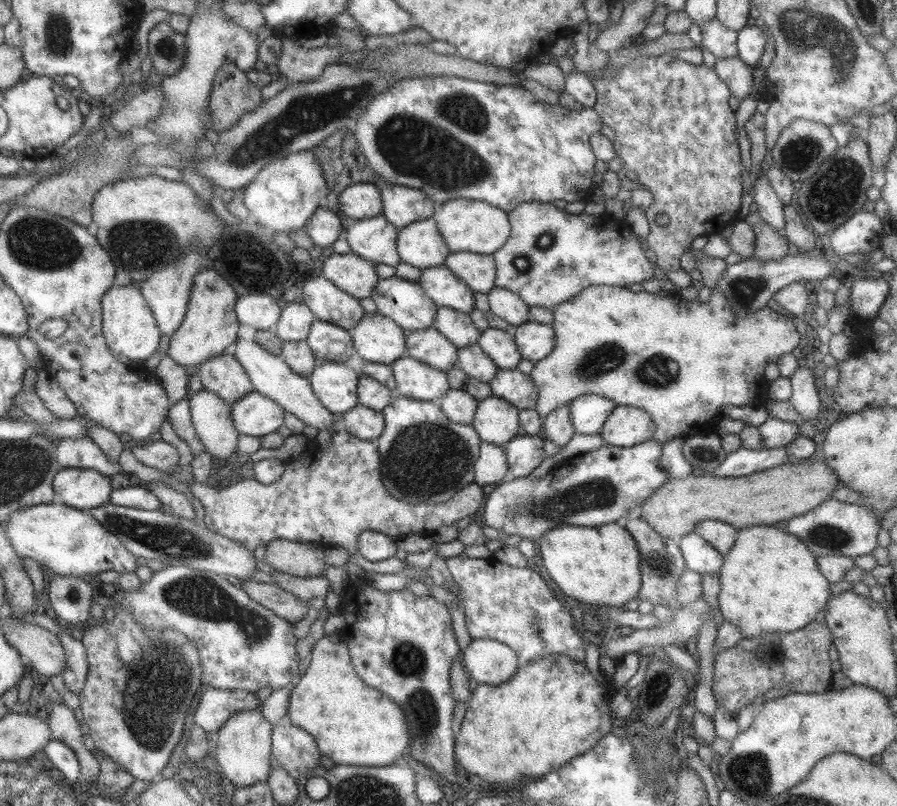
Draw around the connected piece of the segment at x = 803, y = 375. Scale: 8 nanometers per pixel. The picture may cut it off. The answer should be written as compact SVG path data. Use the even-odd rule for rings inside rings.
M798 366L793 374L788 376L792 386L792 393L788 401L798 412L799 420L815 419L819 406L821 406L817 388L813 385L816 377L817 371L812 371L805 366Z

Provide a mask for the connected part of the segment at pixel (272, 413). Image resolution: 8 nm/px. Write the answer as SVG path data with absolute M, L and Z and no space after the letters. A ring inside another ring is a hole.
M253 390L234 402L230 411L235 430L256 437L277 431L286 413L273 399Z

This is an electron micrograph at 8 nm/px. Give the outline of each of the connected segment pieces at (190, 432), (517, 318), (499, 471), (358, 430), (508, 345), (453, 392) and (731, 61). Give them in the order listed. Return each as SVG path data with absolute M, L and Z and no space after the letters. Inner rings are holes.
M185 397L169 405L166 420L175 434L187 444L193 457L204 452L202 442L193 428L190 419L190 406Z
M494 286L487 296L489 311L513 328L530 320L530 307L514 292Z
M480 442L479 454L474 464L474 483L479 486L493 484L508 477L504 447Z
M359 404L344 412L339 422L341 429L368 441L375 441L384 427L381 411L377 412Z
M487 327L476 342L498 369L513 370L522 356L517 350L514 335L506 330Z
M450 388L437 402L451 422L472 424L478 400L464 390Z
M738 56L715 58L712 69L739 100L752 95L752 67L746 66Z

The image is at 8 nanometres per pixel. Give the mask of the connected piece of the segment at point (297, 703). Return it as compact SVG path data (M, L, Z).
M337 631L324 633L323 637L313 645L309 666L289 693L287 718L291 725L308 732L315 741L320 754L330 758L335 765L387 766L395 764L397 760L401 762L401 756L408 749L407 725L405 725L401 709L389 697L367 687L357 677L351 665L347 646L340 640Z

